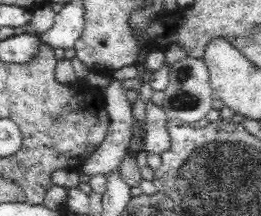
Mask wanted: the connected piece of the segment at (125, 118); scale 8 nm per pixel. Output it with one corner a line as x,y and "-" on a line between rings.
109,76
109,82
101,91
103,95
103,106
106,108
110,116
110,129
107,140
100,144
91,155
85,157
81,166
79,166
78,172
81,174
83,179
88,179
93,176
111,176
113,172
117,172
121,162
123,162
127,155
127,147
129,146
129,140
132,136
131,126
133,126
132,115
132,103
125,96
125,90
123,90
121,80

